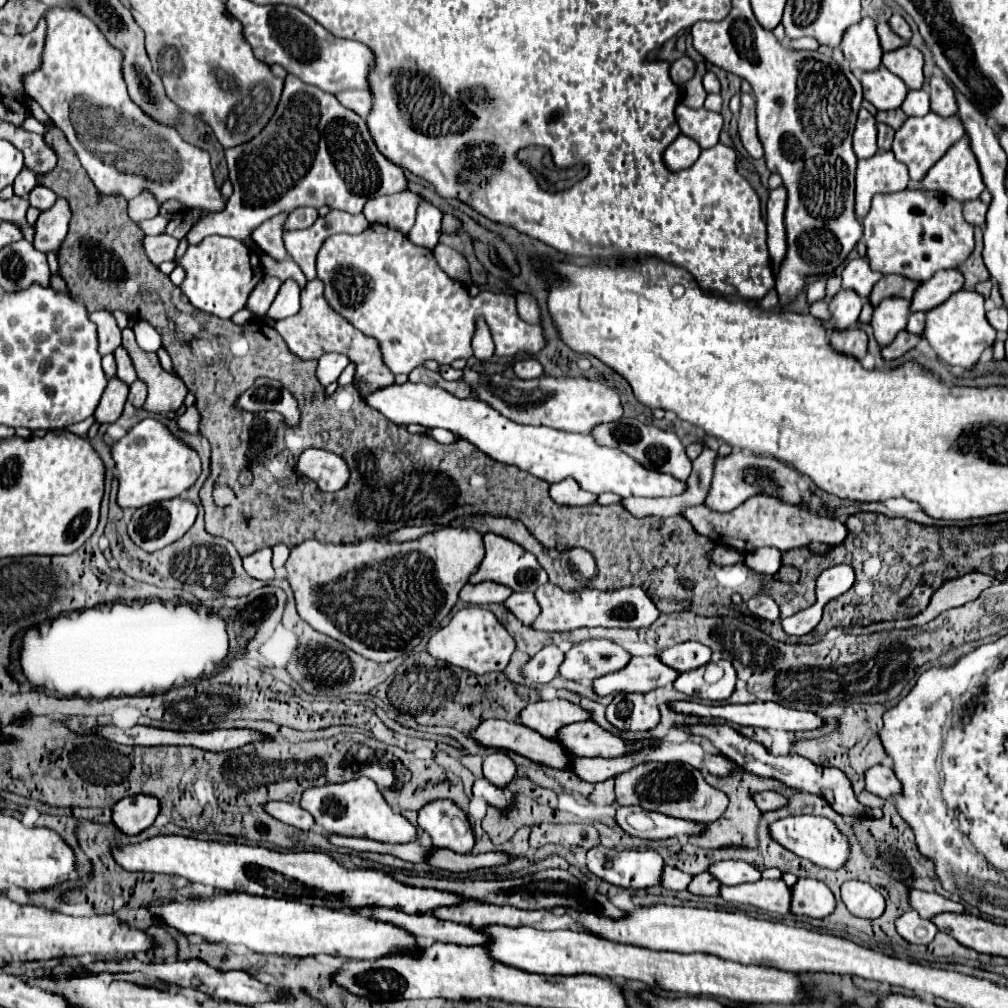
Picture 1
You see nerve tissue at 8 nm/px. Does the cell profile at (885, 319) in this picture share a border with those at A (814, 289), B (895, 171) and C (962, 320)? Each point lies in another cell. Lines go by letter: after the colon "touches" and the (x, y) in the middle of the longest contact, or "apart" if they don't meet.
A: apart
B: apart
C: apart

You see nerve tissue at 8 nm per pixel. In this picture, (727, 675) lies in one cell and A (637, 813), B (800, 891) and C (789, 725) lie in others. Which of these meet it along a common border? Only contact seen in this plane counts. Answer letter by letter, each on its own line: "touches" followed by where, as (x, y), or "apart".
A: apart
B: apart
C: touches (704, 701)

